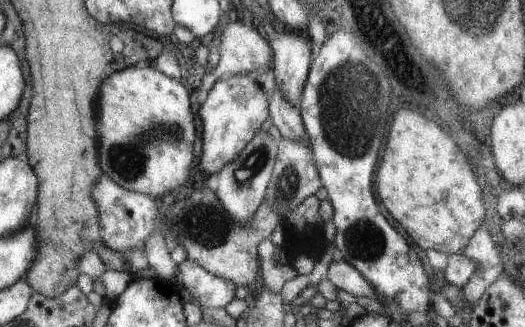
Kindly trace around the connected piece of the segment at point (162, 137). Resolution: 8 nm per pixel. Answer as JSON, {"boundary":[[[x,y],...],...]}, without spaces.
{"boundary":[[[150,64],[115,71],[99,90],[99,162],[115,184],[161,202],[163,195],[189,178],[193,138],[187,90]]]}

